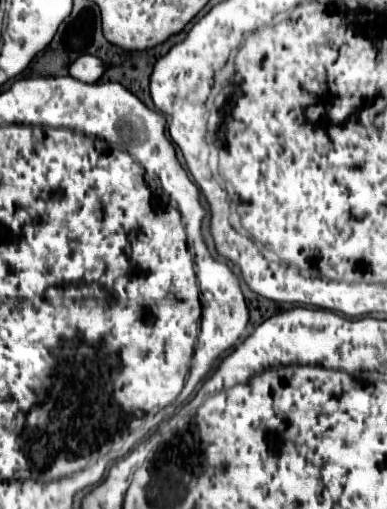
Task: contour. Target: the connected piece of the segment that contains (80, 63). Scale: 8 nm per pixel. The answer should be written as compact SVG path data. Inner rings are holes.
M82 55L78 57L72 65L70 65L70 75L78 81L86 81L86 83L96 83L102 75L102 61L94 55Z

